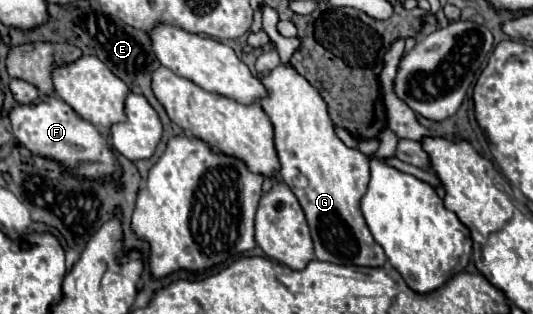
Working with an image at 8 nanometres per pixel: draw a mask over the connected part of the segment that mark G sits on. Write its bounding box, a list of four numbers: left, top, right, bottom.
[258,63,398,267]

